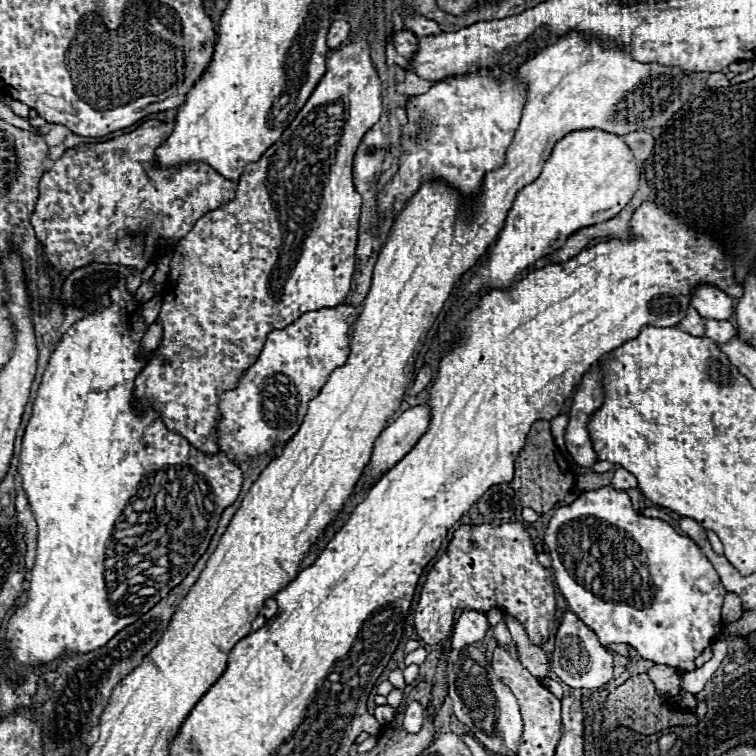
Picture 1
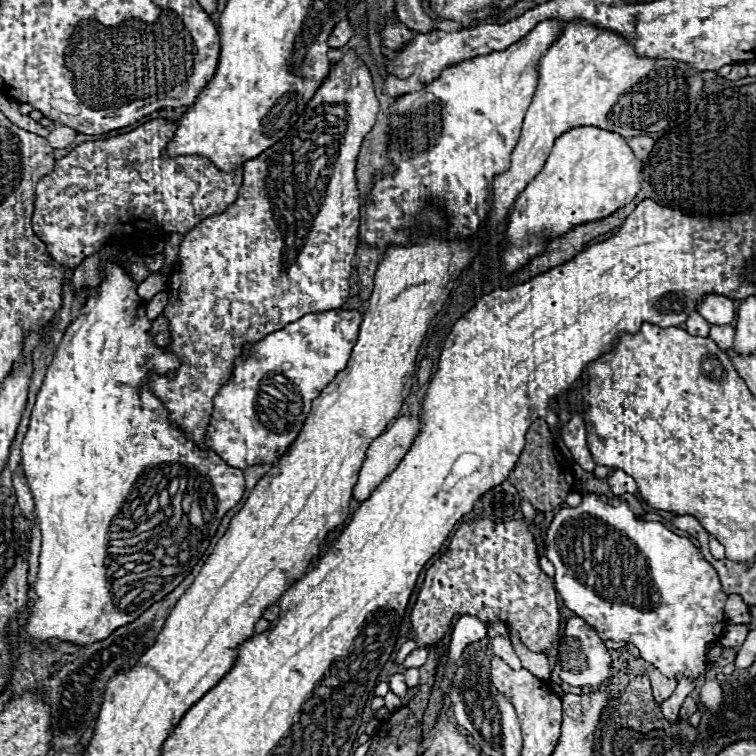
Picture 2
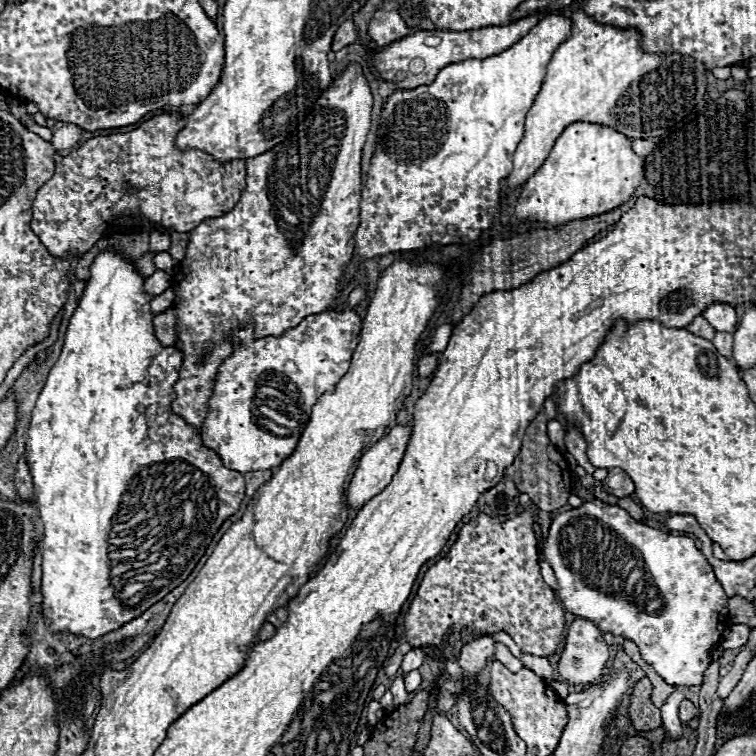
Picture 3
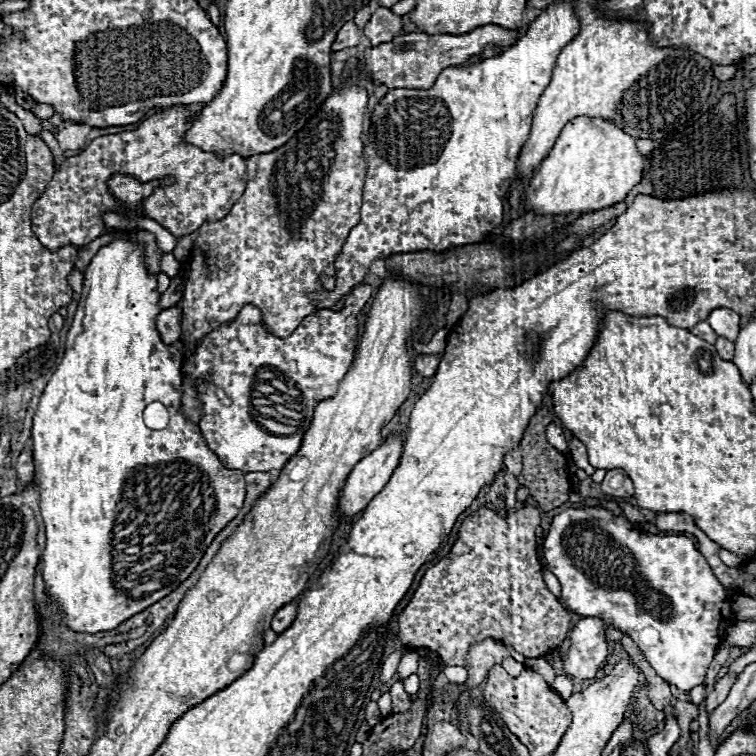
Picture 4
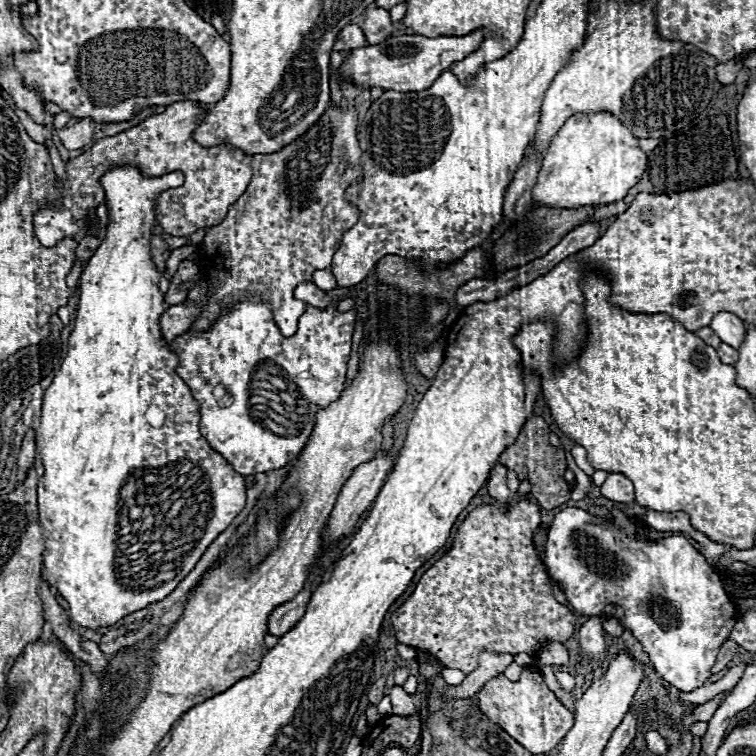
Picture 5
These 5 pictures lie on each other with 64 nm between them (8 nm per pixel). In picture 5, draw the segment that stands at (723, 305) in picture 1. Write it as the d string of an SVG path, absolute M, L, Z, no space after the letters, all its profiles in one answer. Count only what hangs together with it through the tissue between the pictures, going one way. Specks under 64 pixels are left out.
M720 312L714 316L712 320L712 330L720 336L720 340L724 344L730 344L732 348L740 348L744 336L746 336L746 328L744 328L744 322L730 314L730 312Z

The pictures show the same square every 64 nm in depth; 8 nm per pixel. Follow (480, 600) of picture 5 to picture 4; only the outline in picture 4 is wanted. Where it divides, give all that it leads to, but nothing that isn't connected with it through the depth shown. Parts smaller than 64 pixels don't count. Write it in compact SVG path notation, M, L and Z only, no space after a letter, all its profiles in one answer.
M524 504L518 512L502 518L494 510L480 508L468 516L458 530L458 538L450 554L424 572L420 586L416 588L408 606L398 614L398 638L410 650L430 648L446 666L466 666L470 646L482 640L498 640L504 646L512 646L526 658L546 656L560 646L570 630L570 614L558 602L558 598L546 588L542 580L542 564L536 554L534 530L540 526L540 510Z

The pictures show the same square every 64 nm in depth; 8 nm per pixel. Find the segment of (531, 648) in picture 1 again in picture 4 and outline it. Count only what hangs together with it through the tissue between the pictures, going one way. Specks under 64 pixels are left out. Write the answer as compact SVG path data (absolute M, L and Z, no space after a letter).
M528 658L528 660L524 662L524 666L530 668L530 670L534 670L534 672L538 672L540 676L544 676L544 680L546 680L548 684L552 684L554 678L556 678L556 674L554 674L552 666L546 662L546 658Z

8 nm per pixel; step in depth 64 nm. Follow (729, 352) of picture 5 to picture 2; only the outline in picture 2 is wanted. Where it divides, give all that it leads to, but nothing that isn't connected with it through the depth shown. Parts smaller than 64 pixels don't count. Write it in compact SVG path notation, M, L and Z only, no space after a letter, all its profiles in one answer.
M710 326L708 338L712 338L722 352L728 352L728 350L732 348L734 328L732 328L732 326Z

